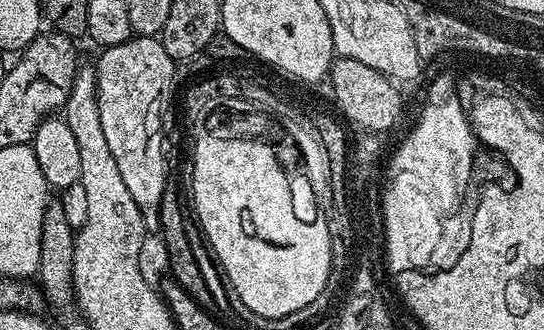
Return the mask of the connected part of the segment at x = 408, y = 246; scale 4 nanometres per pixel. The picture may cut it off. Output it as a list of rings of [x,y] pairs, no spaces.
[[[450,79],[428,83],[425,90],[427,103],[423,105],[414,128],[407,133],[406,140],[395,149],[386,171],[384,167],[384,182],[380,187],[384,262],[394,273],[427,269],[446,271],[460,261],[472,237],[472,200],[476,195],[472,183],[478,171],[480,144],[474,134],[471,116],[458,100],[460,89],[452,85]]]

